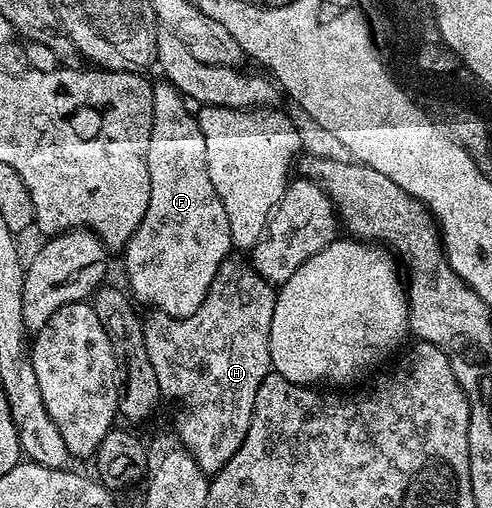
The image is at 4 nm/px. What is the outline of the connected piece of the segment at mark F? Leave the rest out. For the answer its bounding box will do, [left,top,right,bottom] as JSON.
[125,83,232,317]

